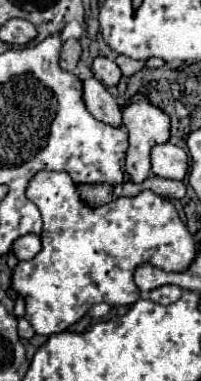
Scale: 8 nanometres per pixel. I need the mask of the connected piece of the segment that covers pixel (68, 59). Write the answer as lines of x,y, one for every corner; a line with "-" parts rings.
77,39
65,41
63,47
61,47
61,59
59,59
61,67
65,71
73,71
77,67
79,57
81,57
81,45
79,45
79,41

